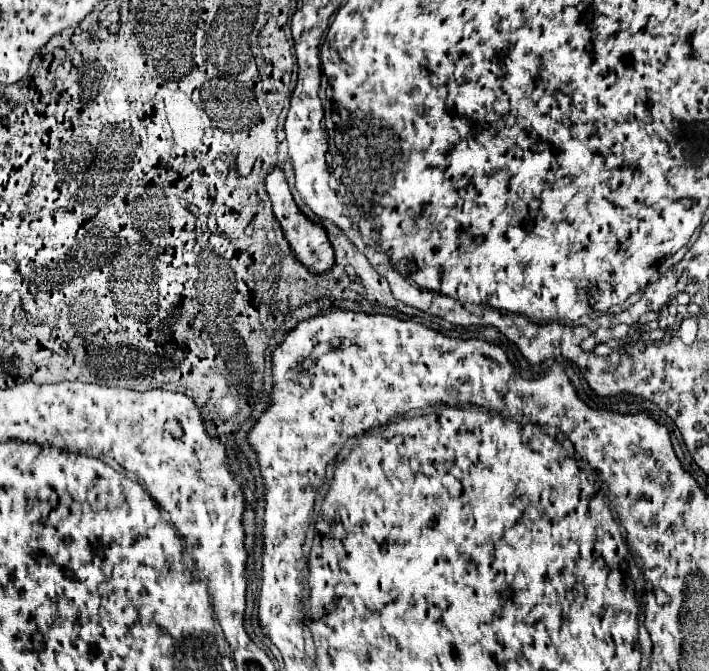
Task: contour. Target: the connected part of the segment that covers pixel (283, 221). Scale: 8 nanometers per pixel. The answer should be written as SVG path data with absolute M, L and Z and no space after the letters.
M276 168L272 174L268 174L268 178L266 178L266 190L268 190L268 194L270 194L274 214L276 214L278 222L280 222L280 226L282 226L284 238L288 240L288 244L290 244L290 248L292 248L296 260L298 260L304 268L308 268L312 274L318 274L318 276L320 276L320 274L328 274L328 272L332 270L332 266L334 266L334 250L332 250L332 246L330 246L330 242L328 242L326 230L324 230L322 226L310 222L310 220L298 210L298 206L296 206L294 200L292 200L292 194L290 194L290 190L288 190L288 184L286 184L286 180L284 180L282 170Z

